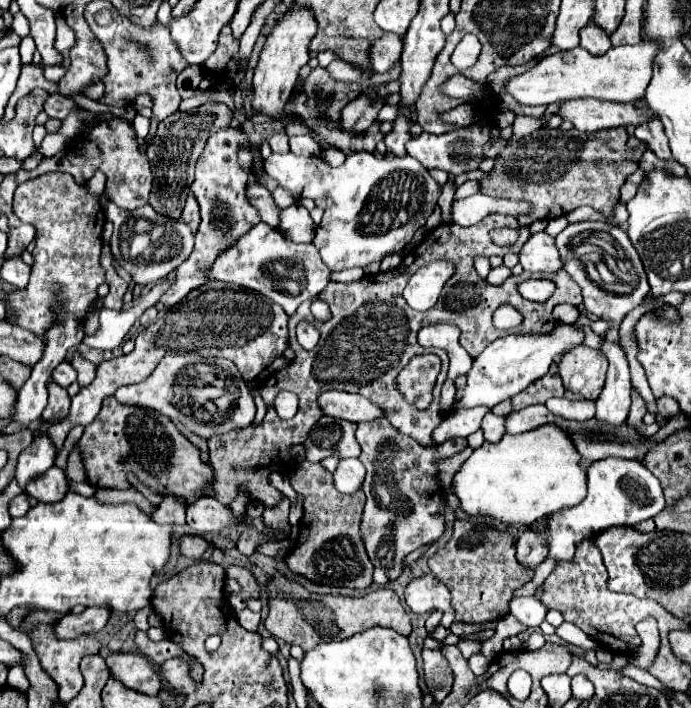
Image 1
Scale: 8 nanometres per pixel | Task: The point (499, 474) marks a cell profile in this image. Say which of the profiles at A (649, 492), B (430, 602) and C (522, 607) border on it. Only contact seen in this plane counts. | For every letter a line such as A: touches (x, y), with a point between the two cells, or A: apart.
A: touches (568, 506)
B: apart
C: apart

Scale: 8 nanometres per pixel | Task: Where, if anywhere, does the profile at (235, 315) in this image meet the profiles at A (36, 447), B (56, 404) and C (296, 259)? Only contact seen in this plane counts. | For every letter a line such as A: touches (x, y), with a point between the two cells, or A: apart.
A: touches (52, 443)
B: touches (68, 415)
C: touches (253, 290)

